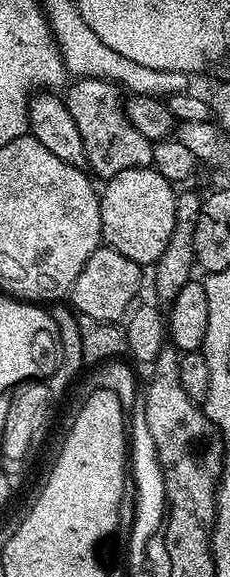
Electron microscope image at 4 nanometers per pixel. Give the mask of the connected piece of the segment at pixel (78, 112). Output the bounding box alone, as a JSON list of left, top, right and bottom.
[64,78,153,180]

